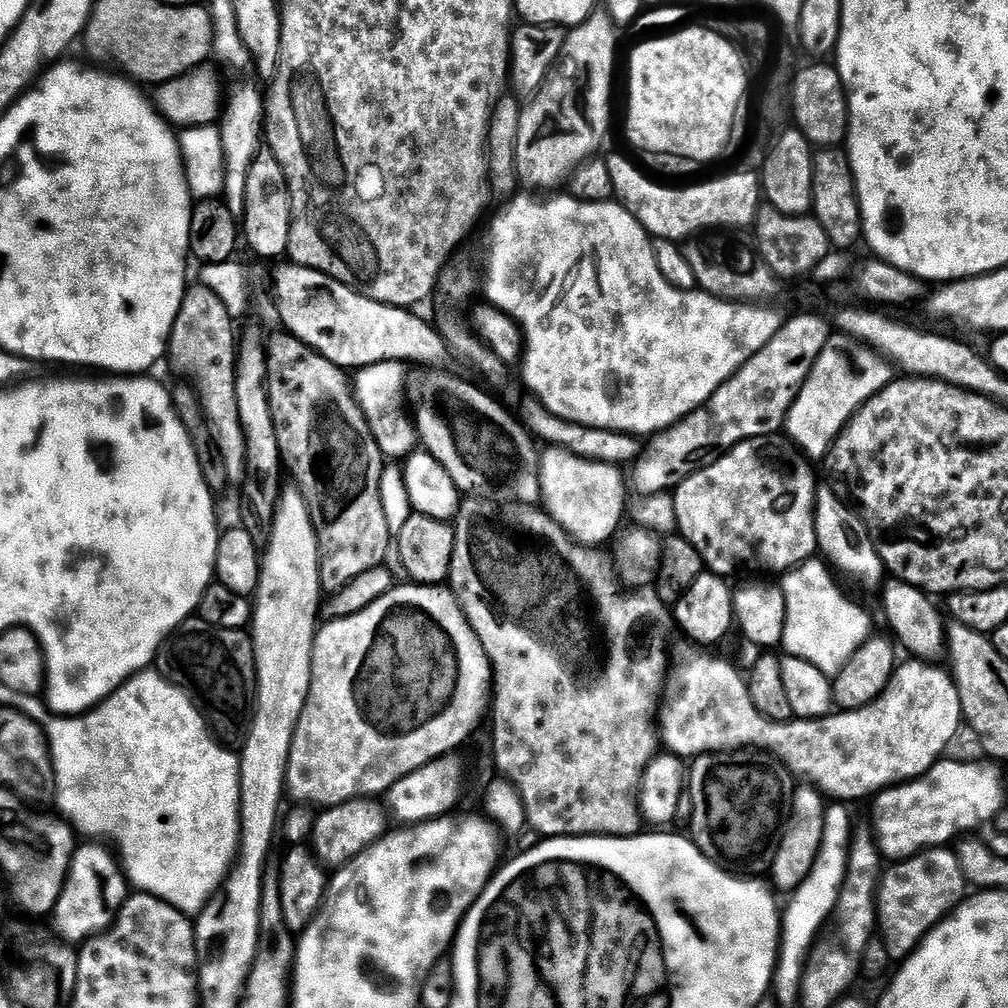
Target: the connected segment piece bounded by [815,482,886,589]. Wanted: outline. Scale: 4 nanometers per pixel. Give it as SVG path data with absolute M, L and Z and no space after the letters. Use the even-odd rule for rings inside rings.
M821 483L816 489L815 526L818 534L816 546L819 555L837 573L838 571L845 572L846 575L861 580L868 588L881 587L886 576L886 569L884 560L876 549L876 541L873 540L872 533L868 531L868 525L864 523L861 513L851 503L845 502L831 483Z

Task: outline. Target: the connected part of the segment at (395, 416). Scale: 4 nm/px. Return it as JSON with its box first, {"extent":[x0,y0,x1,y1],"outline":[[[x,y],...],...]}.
{"extent":[354,360,418,458],"outline":[[[387,360],[369,368],[359,369],[354,376],[356,400],[359,401],[360,408],[368,419],[368,425],[378,446],[388,458],[392,456],[407,458],[418,448],[417,425],[413,417],[408,417],[408,412],[404,409],[404,387],[408,384],[408,371],[410,368],[407,363]]]}

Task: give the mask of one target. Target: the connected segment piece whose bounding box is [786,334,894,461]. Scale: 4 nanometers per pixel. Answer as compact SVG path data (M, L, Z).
M829 335L822 354L818 354L818 362L814 362L794 406L788 411L787 439L813 461L823 461L854 413L893 379L893 365L876 349L853 336Z

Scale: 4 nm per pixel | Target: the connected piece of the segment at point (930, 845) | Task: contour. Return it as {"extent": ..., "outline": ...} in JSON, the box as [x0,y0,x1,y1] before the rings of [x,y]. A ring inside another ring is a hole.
{"extent":[874,759,1005,861],"outline":[[[941,759],[925,776],[886,788],[875,797],[874,839],[889,861],[907,860],[925,850],[951,845],[952,836],[971,833],[968,832],[971,828],[987,820],[995,821],[1000,809],[1005,807],[1004,784],[995,763],[963,764],[948,759]]]}

